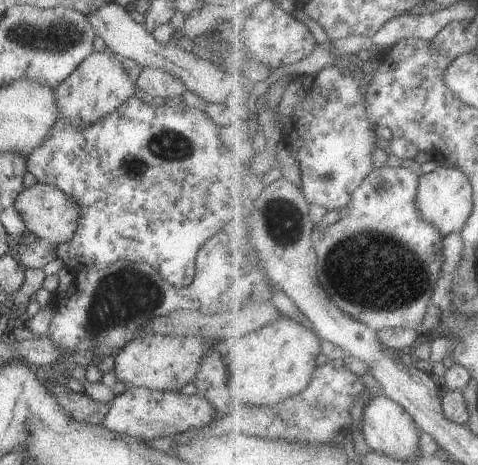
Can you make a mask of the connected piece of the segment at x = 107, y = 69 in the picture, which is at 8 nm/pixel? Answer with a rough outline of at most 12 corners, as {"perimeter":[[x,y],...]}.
{"perimeter":[[92,51],[55,89],[58,118],[90,126],[135,96],[111,51]]}

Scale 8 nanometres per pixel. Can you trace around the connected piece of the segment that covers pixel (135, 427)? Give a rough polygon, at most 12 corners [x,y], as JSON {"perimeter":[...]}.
{"perimeter":[[130,387],[101,425],[149,441],[206,428],[199,392]]}

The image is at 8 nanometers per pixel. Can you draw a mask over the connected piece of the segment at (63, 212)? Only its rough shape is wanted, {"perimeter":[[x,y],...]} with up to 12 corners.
{"perimeter":[[37,182],[14,206],[27,231],[54,246],[68,242],[78,204]]}

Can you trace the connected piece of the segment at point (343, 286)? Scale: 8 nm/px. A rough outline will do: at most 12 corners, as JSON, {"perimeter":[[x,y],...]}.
{"perimeter":[[379,167],[315,225],[321,283],[370,328],[423,326],[446,239],[421,175]]}

